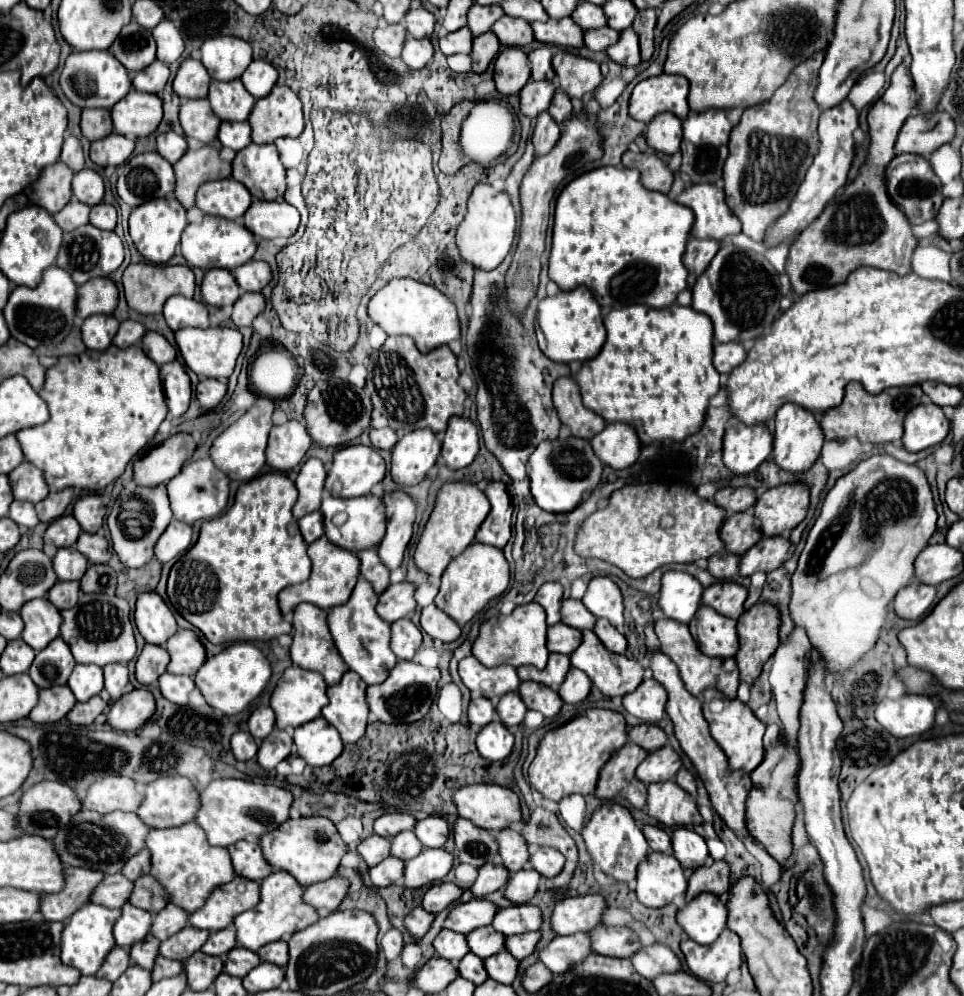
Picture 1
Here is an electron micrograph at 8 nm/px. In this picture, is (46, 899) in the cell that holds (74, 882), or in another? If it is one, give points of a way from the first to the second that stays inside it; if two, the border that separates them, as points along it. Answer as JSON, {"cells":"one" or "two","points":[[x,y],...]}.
{"cells":"one","points":[[59,896]]}

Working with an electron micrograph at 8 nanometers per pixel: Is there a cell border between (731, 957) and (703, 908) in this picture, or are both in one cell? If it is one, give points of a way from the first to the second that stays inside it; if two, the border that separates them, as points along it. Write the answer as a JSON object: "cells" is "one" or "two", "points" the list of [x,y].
{"cells":"two","points":[[686,937],[702,945],[713,945],[719,939],[719,936],[728,929]]}

